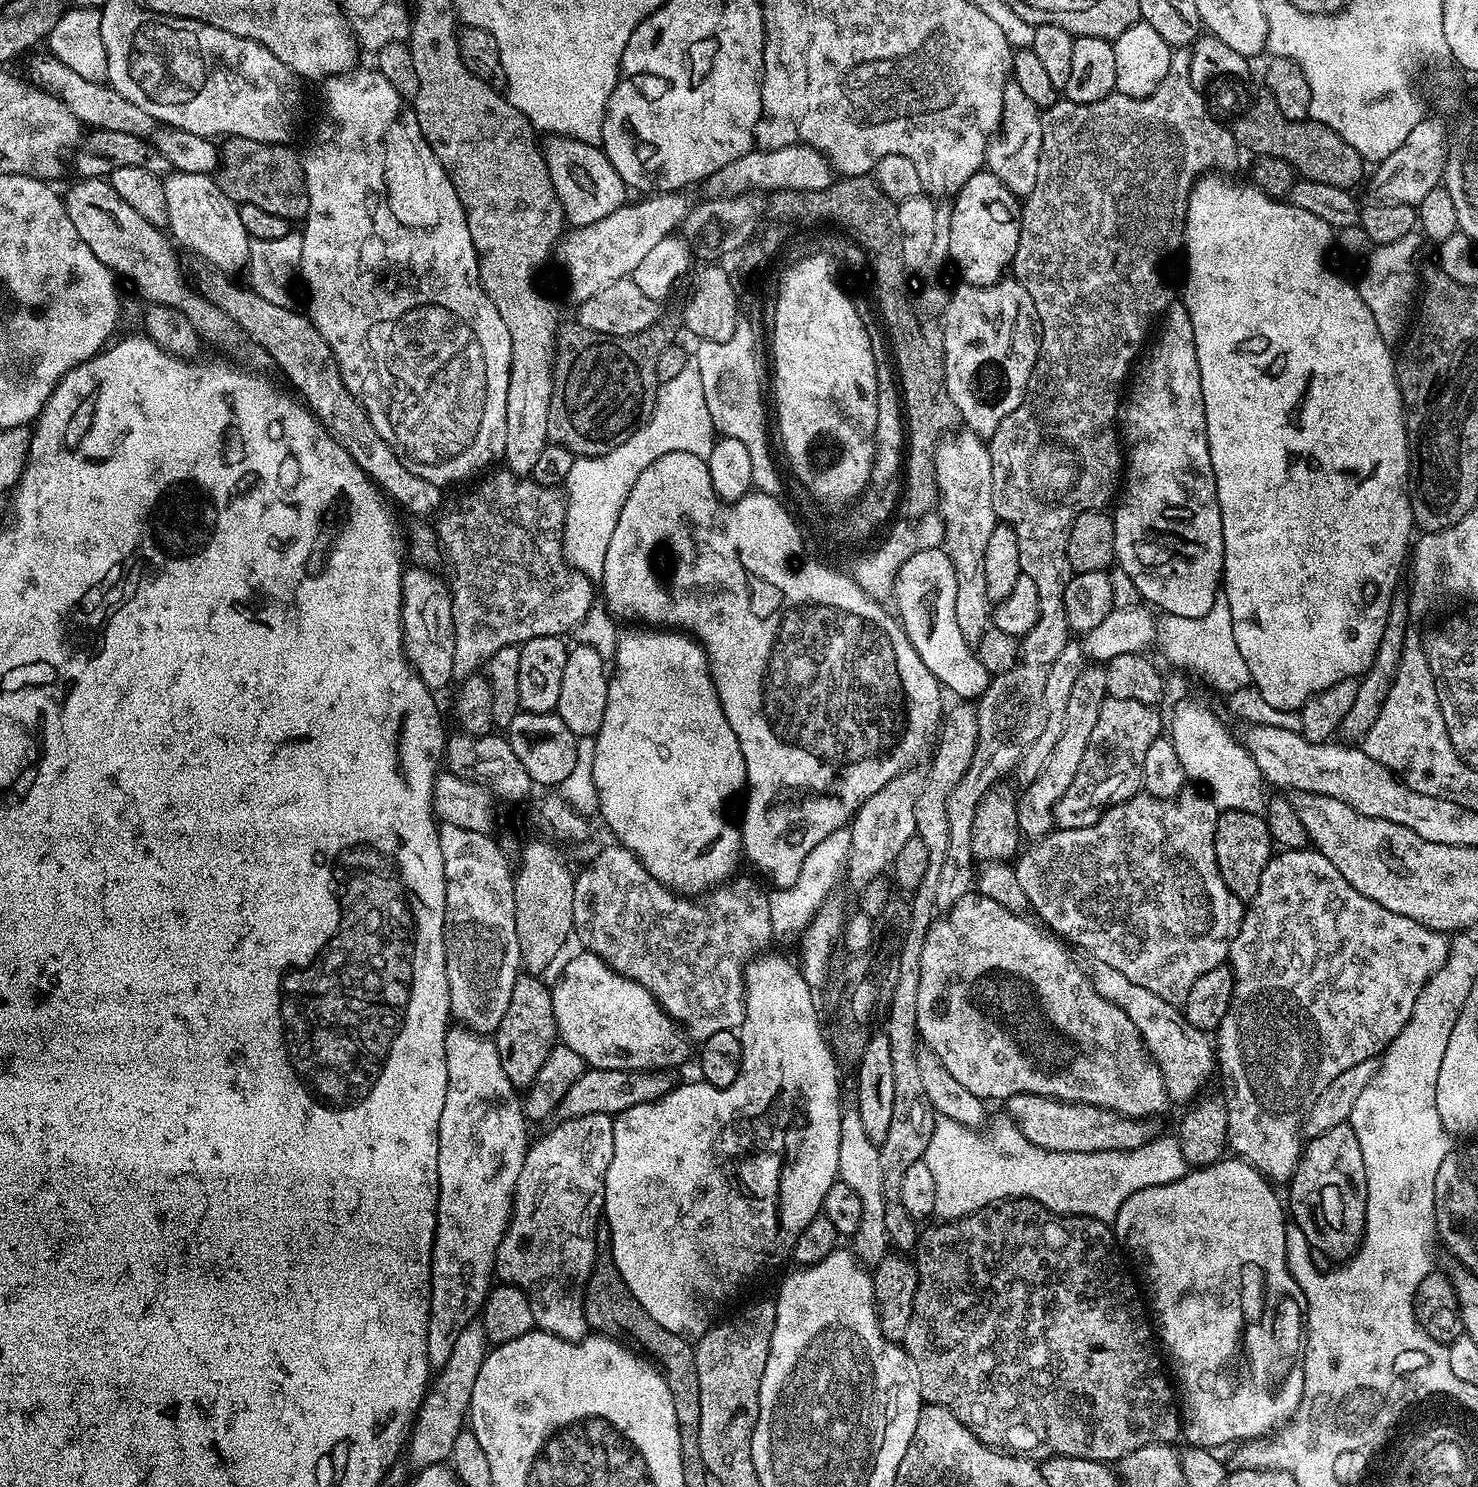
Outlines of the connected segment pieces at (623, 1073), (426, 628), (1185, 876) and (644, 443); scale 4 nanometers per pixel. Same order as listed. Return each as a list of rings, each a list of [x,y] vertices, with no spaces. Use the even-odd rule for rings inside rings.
[[[588,1068],[554,1106],[557,1116],[555,1119],[560,1122],[580,1122],[585,1118],[614,1118],[618,1113],[630,1110],[630,1106],[661,1100],[667,1092],[677,1087],[678,1080],[672,1076],[675,1075],[668,1070],[627,1072],[626,1070]]]
[[[408,566],[402,578],[402,630],[404,656],[422,682],[433,690],[444,688],[454,680],[454,618],[452,594],[447,583],[435,576],[428,566]]]
[[[1191,790],[1179,792],[1172,800],[1154,798],[1147,794],[1131,796],[1126,802],[1116,804],[1104,812],[1102,818],[1094,822],[1094,826],[1086,826],[1078,830],[1066,830],[1065,828],[1053,830],[1041,840],[1028,846],[1025,852],[1023,849],[1014,864],[1018,886],[1022,886],[1022,894],[1026,894],[1028,899],[1028,908],[1037,912],[1035,915],[1045,929],[1051,930],[1069,945],[1077,944],[1082,951],[1089,952],[1095,963],[1110,966],[1110,970],[1118,970],[1118,974],[1126,974],[1130,982],[1138,982],[1138,986],[1146,986],[1150,994],[1158,994],[1158,998],[1171,1004],[1183,1005],[1184,1000],[1190,994],[1190,986],[1194,986],[1194,982],[1198,982],[1198,978],[1202,978],[1206,970],[1214,970],[1227,961],[1230,946],[1234,938],[1238,938],[1238,930],[1242,926],[1246,907],[1245,901],[1238,899],[1220,877],[1214,850],[1217,815],[1218,809],[1211,795],[1203,796],[1202,793],[1191,792]]]
[[[689,362],[674,378],[660,384],[656,390],[656,405],[652,416],[622,446],[614,446],[601,456],[581,456],[573,459],[570,474],[564,479],[562,491],[566,497],[566,522],[564,523],[564,557],[572,567],[577,568],[587,580],[600,582],[604,579],[606,550],[610,547],[610,538],[614,538],[614,526],[618,526],[618,514],[634,486],[638,474],[646,470],[662,454],[667,452],[685,452],[695,456],[708,457],[716,445],[718,433],[710,422],[710,410],[706,410],[706,398],[702,394],[702,376],[698,374],[695,363]]]

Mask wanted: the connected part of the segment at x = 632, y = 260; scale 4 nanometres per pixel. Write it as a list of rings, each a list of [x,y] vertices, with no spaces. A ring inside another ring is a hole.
[[[683,191],[648,194],[637,204],[625,203],[624,207],[614,210],[614,214],[590,226],[565,231],[554,249],[554,256],[564,267],[568,296],[573,305],[578,306],[594,298],[598,290],[606,290],[606,286],[614,282],[629,279],[638,262],[658,242],[673,235],[683,225],[690,209],[690,202],[684,196],[687,195]]]

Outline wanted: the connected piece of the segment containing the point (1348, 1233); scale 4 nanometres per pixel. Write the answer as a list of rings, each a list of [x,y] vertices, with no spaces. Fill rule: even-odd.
[[[1349,1123],[1333,1126],[1326,1134],[1311,1137],[1303,1145],[1302,1155],[1292,1175],[1286,1196],[1286,1208],[1292,1212],[1314,1212],[1316,1218],[1311,1222],[1301,1221],[1299,1227],[1306,1236],[1313,1253],[1320,1252],[1342,1260],[1351,1257],[1363,1239],[1364,1223],[1367,1214],[1368,1179],[1366,1178],[1366,1162],[1362,1162],[1362,1146],[1358,1142],[1358,1134],[1354,1134]]]

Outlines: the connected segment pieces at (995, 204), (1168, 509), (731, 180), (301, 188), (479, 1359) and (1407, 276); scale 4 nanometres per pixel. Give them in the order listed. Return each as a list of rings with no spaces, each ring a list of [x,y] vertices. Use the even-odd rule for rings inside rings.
[[[981,170],[971,176],[951,201],[952,217],[946,230],[946,248],[965,284],[990,286],[1005,279],[1018,250],[1021,201],[993,172]]]
[[[1173,303],[1164,313],[1159,328],[1155,333],[1156,341],[1154,336],[1135,365],[1126,392],[1126,403],[1122,408],[1122,444],[1126,449],[1126,467],[1122,472],[1120,505],[1112,516],[1115,563],[1130,574],[1130,582],[1138,586],[1141,597],[1149,600],[1147,603],[1153,609],[1161,608],[1161,613],[1170,616],[1202,618],[1202,614],[1214,606],[1214,598],[1221,591],[1224,574],[1222,514],[1206,438],[1202,374],[1198,366],[1194,326],[1183,303]]]
[[[791,144],[781,148],[766,148],[753,150],[742,158],[734,158],[730,166],[722,166],[710,178],[710,184],[717,188],[717,193],[727,196],[741,196],[743,192],[759,192],[761,194],[775,194],[777,192],[813,192],[814,190],[826,190],[834,182],[834,169],[828,163],[827,158],[818,150],[811,148],[809,144]]]
[[[229,136],[219,145],[220,165],[214,173],[214,179],[237,205],[258,206],[289,222],[303,221],[308,214],[304,165],[301,157],[297,153],[295,156],[290,149],[288,144],[267,144],[241,136]]]
[[[479,1319],[471,1320],[454,1338],[454,1350],[444,1368],[439,1369],[440,1376],[431,1381],[430,1387],[416,1415],[411,1433],[406,1441],[406,1456],[417,1469],[429,1468],[431,1464],[444,1464],[454,1450],[454,1440],[465,1431],[466,1417],[470,1398],[474,1394],[474,1382],[478,1379],[478,1370],[490,1351],[488,1335]]]
[[[1413,230],[1406,234],[1406,238],[1398,238],[1398,242],[1375,245],[1367,253],[1368,265],[1364,268],[1364,277],[1358,280],[1362,302],[1366,302],[1370,314],[1374,314],[1378,334],[1382,334],[1382,338],[1390,346],[1399,345],[1405,339],[1406,329],[1414,312],[1414,301],[1418,296],[1416,255],[1420,252],[1420,240],[1422,241],[1421,233]]]

